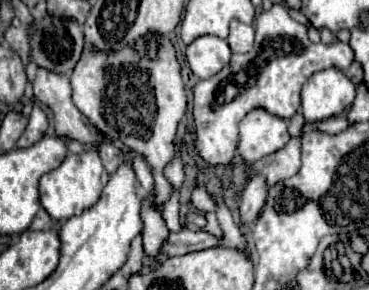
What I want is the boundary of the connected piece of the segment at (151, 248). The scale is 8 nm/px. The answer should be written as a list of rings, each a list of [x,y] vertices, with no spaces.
[[[144,197],[142,201],[142,221],[144,221],[144,253],[150,257],[156,257],[160,253],[162,243],[168,239],[168,229],[164,225],[164,219],[158,211],[152,209],[152,201]]]

